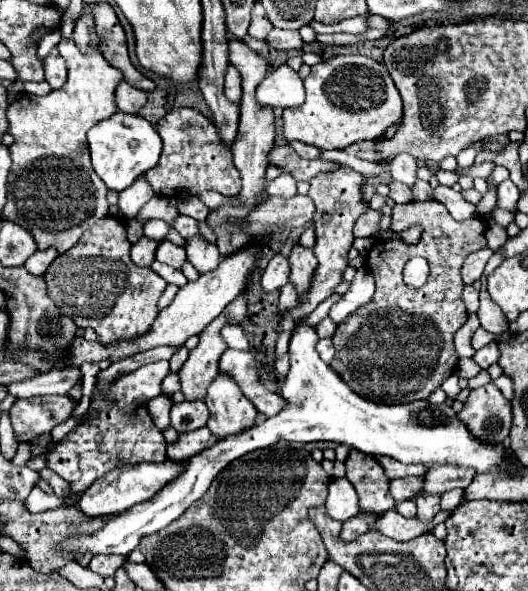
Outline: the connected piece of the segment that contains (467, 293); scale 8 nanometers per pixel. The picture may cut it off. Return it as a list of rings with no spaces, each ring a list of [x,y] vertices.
[[[465,287],[463,301],[465,301],[465,307],[467,307],[469,313],[477,313],[477,309],[479,309],[479,293],[473,287]]]

